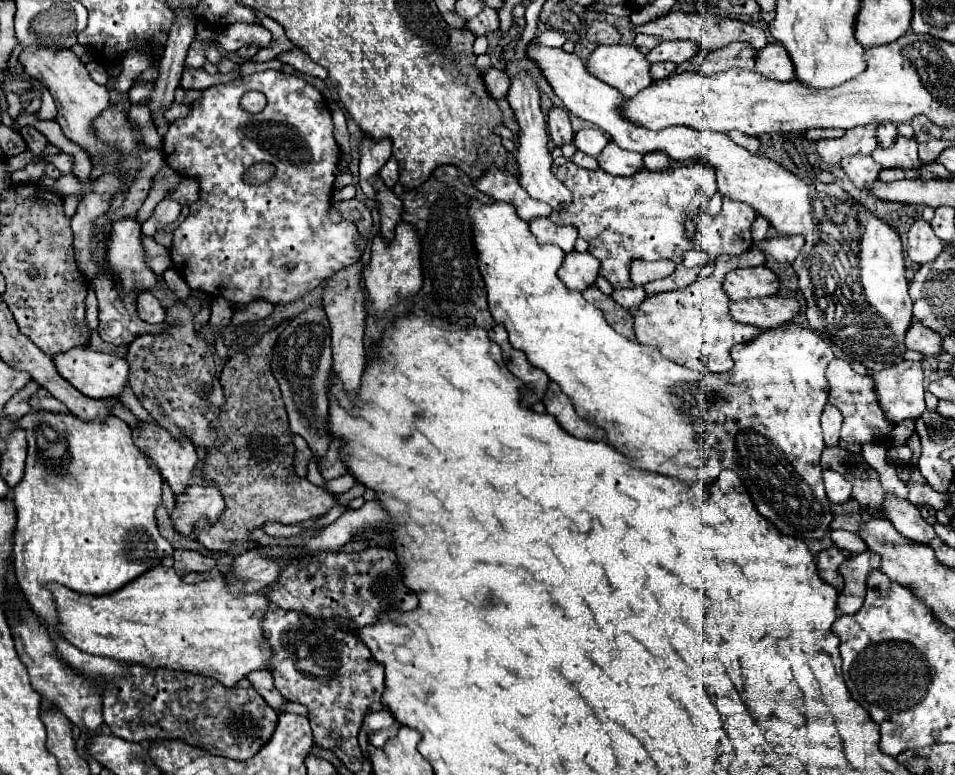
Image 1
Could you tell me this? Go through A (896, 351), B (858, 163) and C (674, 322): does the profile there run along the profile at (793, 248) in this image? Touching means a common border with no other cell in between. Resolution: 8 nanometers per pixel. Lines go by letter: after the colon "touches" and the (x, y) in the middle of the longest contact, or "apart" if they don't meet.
A: touches (802, 245)
B: apart
C: touches (761, 250)

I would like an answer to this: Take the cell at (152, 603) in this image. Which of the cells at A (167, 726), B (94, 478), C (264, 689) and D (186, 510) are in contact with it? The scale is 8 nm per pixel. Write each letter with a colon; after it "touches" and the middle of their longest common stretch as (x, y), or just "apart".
A: touches (189, 672)
B: touches (90, 594)
C: touches (257, 670)
D: apart

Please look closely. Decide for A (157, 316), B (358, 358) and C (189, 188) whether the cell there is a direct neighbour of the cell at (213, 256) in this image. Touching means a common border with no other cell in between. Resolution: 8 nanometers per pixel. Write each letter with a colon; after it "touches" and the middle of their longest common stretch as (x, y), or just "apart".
A: apart
B: touches (341, 269)
C: touches (198, 184)

